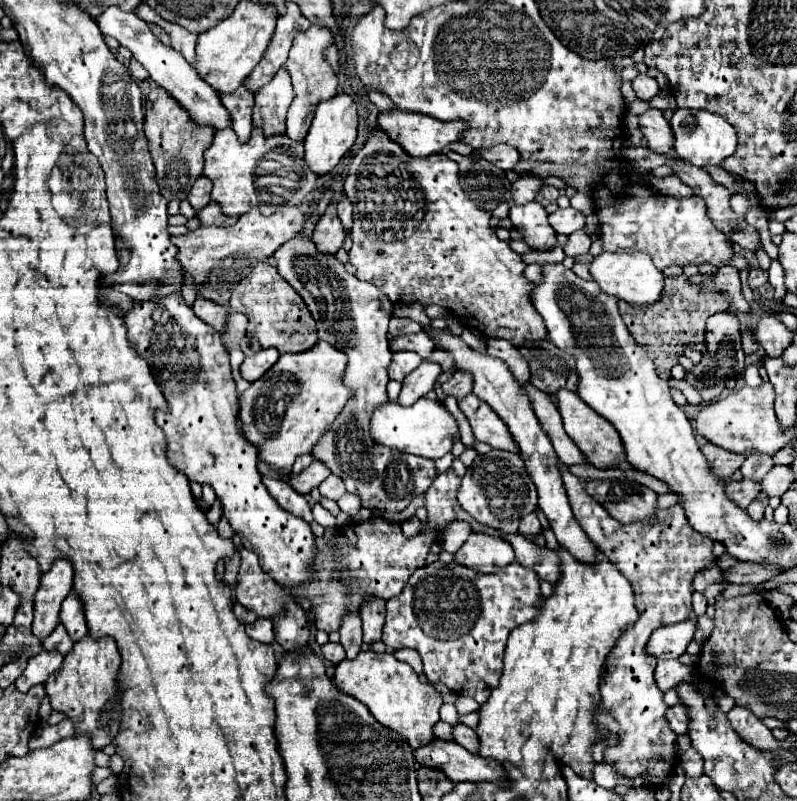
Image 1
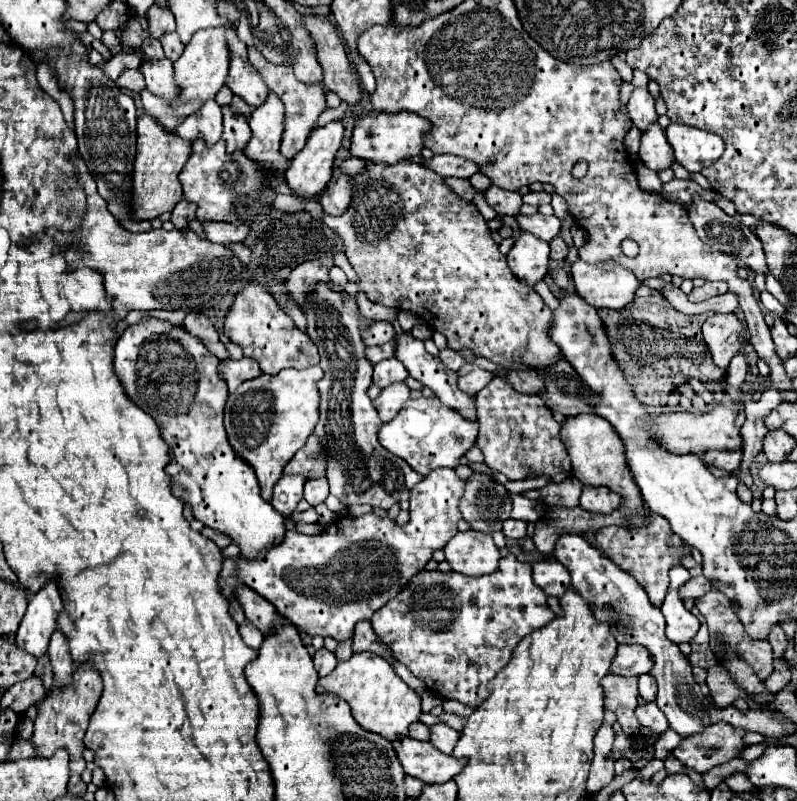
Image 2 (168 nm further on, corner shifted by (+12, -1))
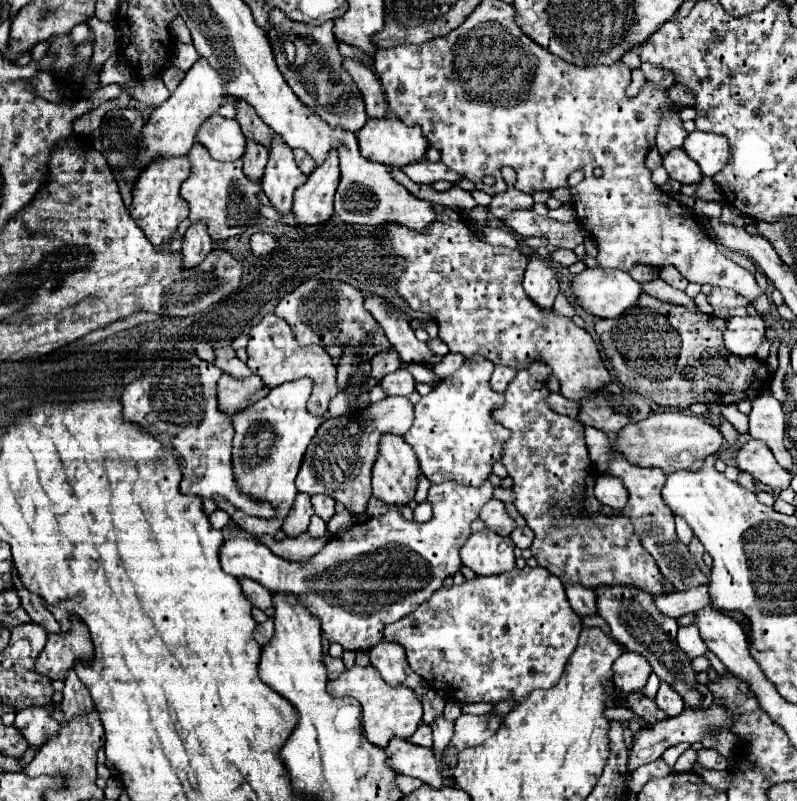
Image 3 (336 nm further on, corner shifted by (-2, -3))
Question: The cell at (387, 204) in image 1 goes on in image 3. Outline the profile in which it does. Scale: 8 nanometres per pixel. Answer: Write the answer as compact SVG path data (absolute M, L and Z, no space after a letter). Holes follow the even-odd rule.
M434 206L434 210L436 210L436 214L438 214L438 220L436 220L426 232L416 234L416 232L408 232L408 228L396 228L396 226L384 226L384 230L386 230L386 238L392 242L394 250L406 260L406 268L404 268L404 272L400 274L400 280L398 280L398 284L396 284L396 292L410 304L412 310L418 310L418 312L424 312L424 314L432 314L432 318L438 322L438 328L440 328L440 334L438 334L438 336L440 336L440 340L450 348L450 352L462 354L462 356L466 356L466 358L480 354L480 356L488 358L490 362L494 362L496 366L510 366L510 368L514 368L514 370L522 370L522 368L528 366L530 362L540 360L540 362L548 364L548 366L552 368L554 376L560 380L560 394L562 394L564 398L574 400L574 402L582 402L584 398L592 396L594 392L598 392L600 388L604 388L606 384L612 382L612 376L610 376L610 372L606 370L606 366L604 366L604 362L602 362L602 358L600 358L600 354L598 354L598 348L596 348L592 336L590 336L586 330L578 328L570 318L564 318L564 316L556 314L554 310L548 310L548 312L546 312L546 310L540 310L540 308L524 294L522 280L524 280L524 270L526 270L526 266L528 266L528 258L526 258L520 250L514 252L512 248L506 248L506 246L490 246L490 244L478 240L478 236L468 228L468 224L462 220L462 216L460 216L458 210L450 210L450 208L446 208L446 206Z

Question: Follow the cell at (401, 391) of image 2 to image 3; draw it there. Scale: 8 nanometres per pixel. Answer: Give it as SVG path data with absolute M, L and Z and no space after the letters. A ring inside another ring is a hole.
M388 396L382 402L372 402L364 410L342 418L328 418L316 430L316 436L308 444L304 454L296 488L308 496L328 494L336 502L342 502L350 512L362 514L372 496L370 476L378 458L378 440L384 434L402 436L410 430L414 418L414 406L404 396Z

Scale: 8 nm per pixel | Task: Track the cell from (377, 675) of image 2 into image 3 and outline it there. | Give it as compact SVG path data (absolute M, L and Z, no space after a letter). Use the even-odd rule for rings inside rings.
M354 666L350 670L344 670L336 680L328 682L328 694L330 696L352 696L362 704L364 736L374 746L386 746L388 740L394 736L410 738L422 722L422 704L416 698L416 694L412 694L412 690L404 686L402 688L388 686L374 666L368 666L368 668Z

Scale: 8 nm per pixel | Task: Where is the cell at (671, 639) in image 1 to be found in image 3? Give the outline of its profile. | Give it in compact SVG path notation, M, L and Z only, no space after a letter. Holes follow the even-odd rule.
M624 652L612 666L612 682L614 686L624 692L636 692L642 690L648 682L648 676L652 672L652 668L648 666L646 658L640 658L640 654L632 654L632 652Z

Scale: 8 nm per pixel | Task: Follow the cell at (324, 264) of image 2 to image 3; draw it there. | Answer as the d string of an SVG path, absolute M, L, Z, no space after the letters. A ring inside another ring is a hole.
M306 280L294 292L284 296L284 300L280 300L274 314L288 322L300 346L310 346L310 344L354 346L356 356L362 356L364 360L372 360L382 350L392 348L382 326L364 308L364 298L360 290L342 282L326 284L318 280ZM358 346L368 346L368 348L358 348Z

